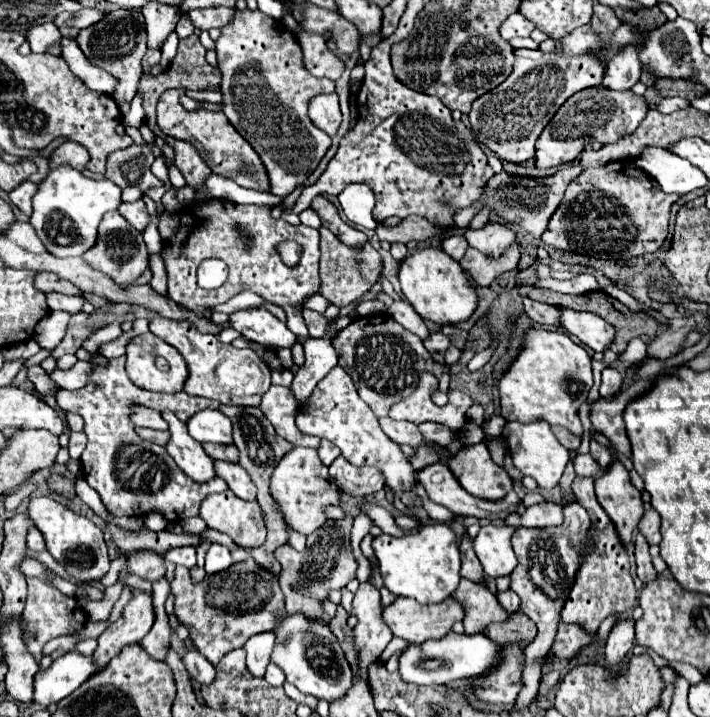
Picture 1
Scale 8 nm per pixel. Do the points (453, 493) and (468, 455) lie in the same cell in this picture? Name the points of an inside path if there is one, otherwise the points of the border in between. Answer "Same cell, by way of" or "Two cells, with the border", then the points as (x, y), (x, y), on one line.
Two cells, with the border (439, 462), (447, 465), (456, 476), (458, 483), (470, 495), (478, 499), (497, 501), (503, 499), (510, 491), (513, 491)

